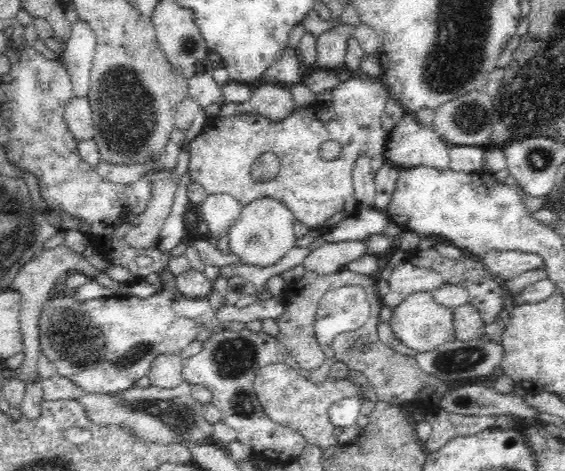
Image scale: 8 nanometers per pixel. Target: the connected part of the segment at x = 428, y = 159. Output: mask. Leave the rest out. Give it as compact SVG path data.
M406 113L398 125L388 133L388 141L384 145L384 161L390 167L400 169L412 169L412 167L434 167L438 171L448 171L450 169L450 145L434 131L434 127L424 127L418 123L416 115Z

